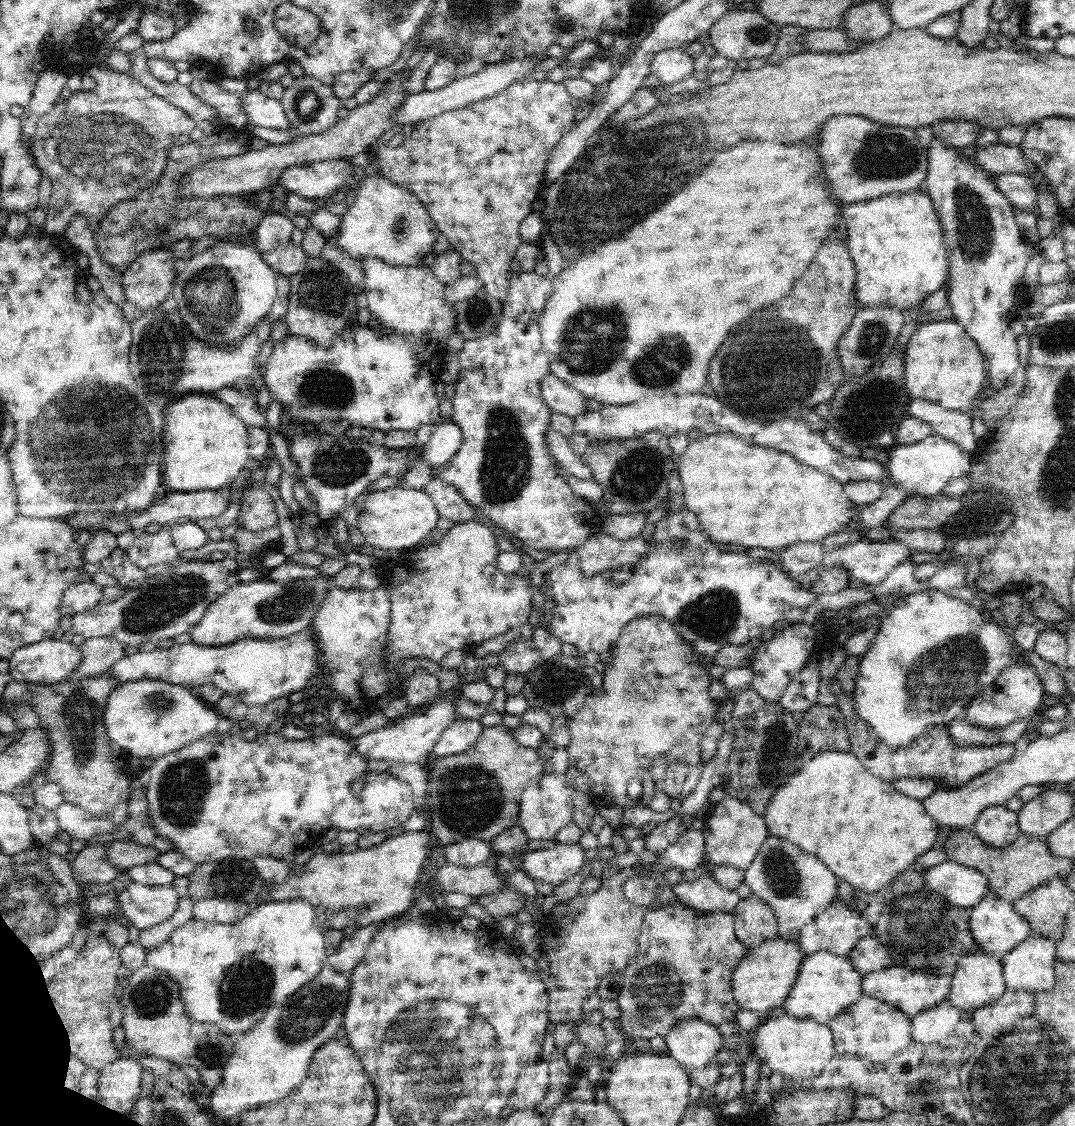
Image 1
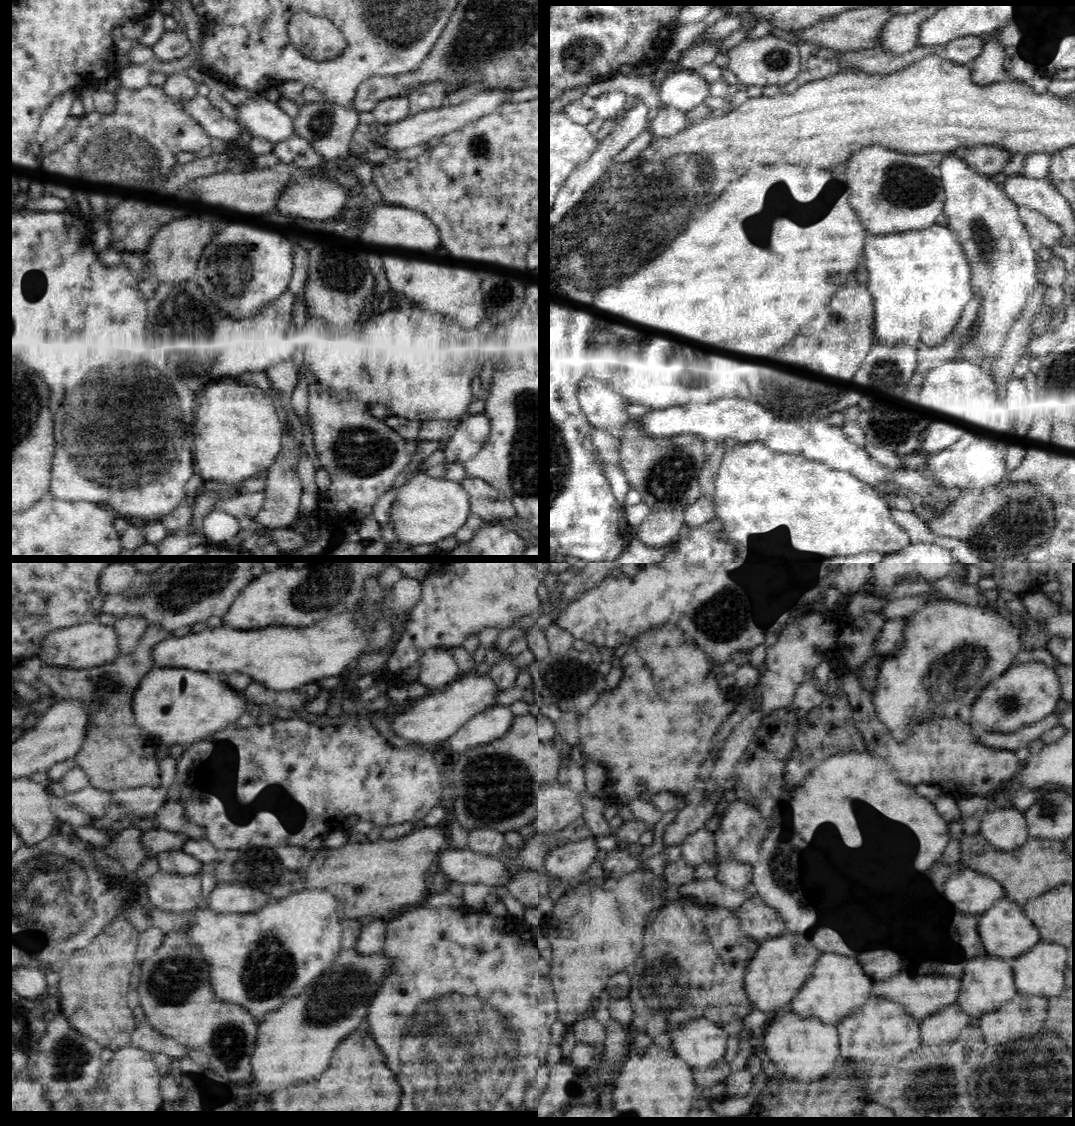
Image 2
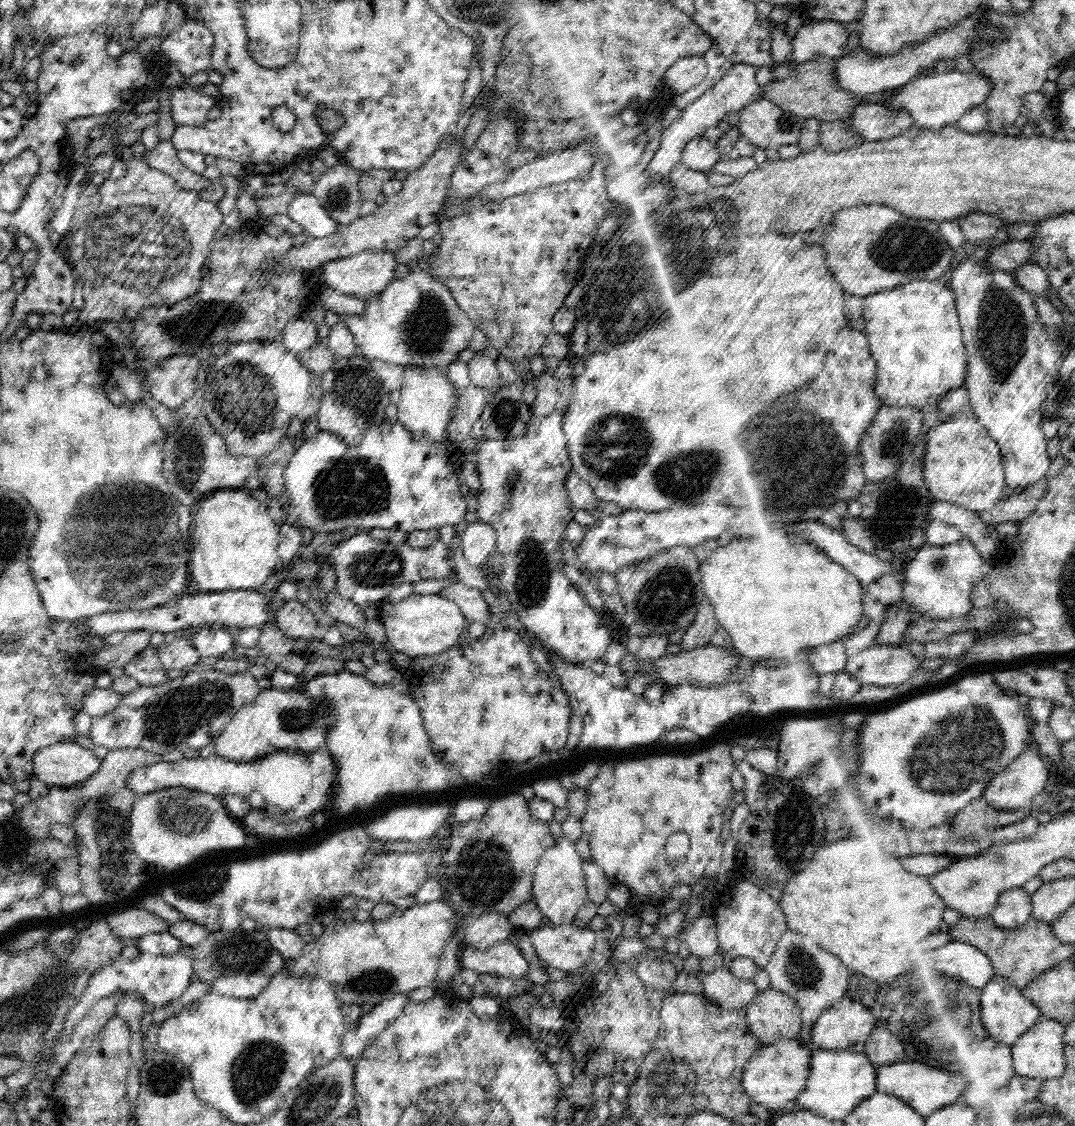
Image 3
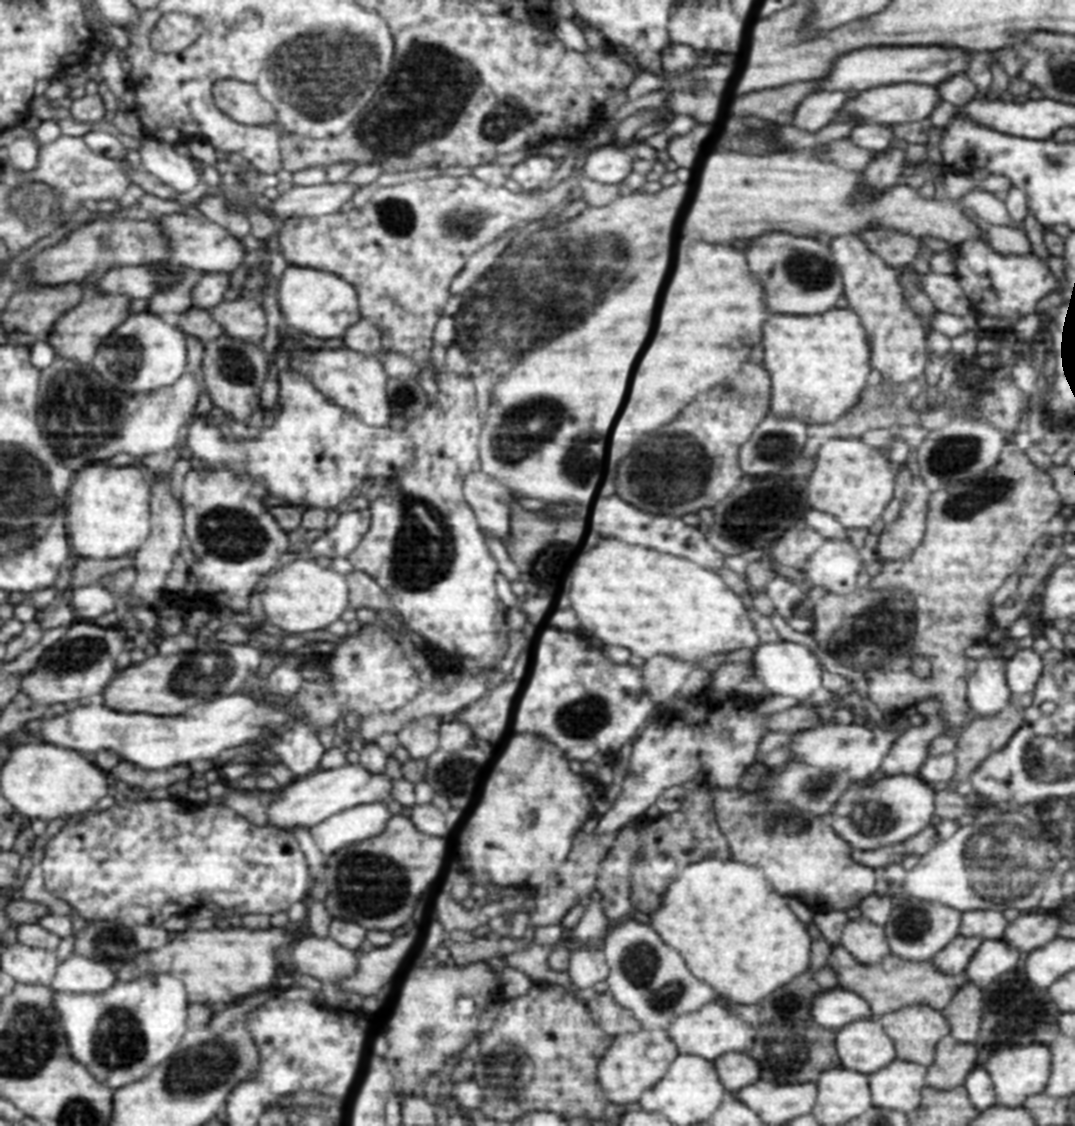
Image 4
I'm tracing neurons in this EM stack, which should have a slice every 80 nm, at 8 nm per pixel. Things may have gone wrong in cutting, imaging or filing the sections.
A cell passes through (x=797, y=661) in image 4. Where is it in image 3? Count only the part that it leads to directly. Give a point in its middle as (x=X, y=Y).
(x=881, y=665)

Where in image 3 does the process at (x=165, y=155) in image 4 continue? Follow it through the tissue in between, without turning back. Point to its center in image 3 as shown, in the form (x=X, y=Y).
(x=311, y=216)

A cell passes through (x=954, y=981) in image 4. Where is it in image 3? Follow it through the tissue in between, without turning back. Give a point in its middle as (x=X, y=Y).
(x=1020, y=955)

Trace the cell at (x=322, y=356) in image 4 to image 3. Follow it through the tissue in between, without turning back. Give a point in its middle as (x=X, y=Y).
(x=427, y=399)

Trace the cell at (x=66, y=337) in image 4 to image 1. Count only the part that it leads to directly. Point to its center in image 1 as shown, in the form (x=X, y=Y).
(x=149, y=281)

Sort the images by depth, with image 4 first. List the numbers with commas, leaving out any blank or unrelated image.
4, 2, 1, 3

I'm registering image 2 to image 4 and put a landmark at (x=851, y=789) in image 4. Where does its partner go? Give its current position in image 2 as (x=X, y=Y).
(x=984, y=672)

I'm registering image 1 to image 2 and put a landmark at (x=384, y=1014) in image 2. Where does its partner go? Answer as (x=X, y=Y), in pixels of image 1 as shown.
(x=365, y=1022)

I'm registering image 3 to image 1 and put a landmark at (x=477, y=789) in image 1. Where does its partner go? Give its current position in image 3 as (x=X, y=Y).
(x=493, y=860)

